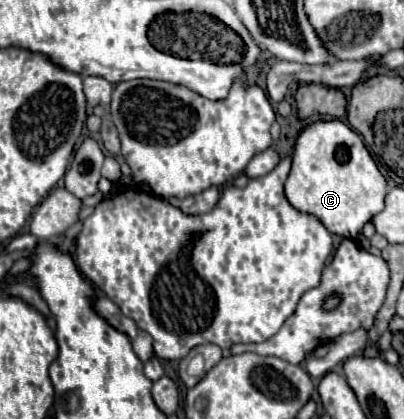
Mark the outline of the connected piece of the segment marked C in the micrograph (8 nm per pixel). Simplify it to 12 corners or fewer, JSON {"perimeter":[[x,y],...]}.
{"perimeter":[[339,119],[299,131],[285,197],[355,239],[387,193]]}

